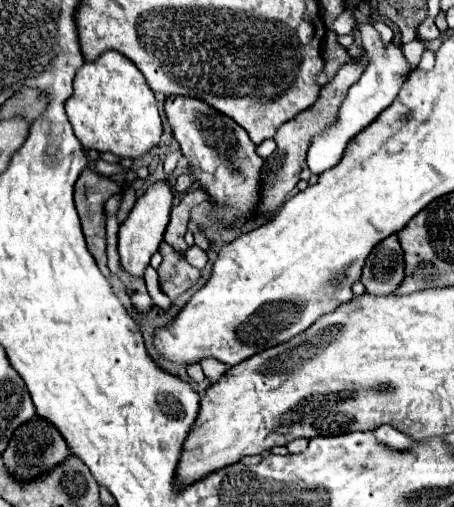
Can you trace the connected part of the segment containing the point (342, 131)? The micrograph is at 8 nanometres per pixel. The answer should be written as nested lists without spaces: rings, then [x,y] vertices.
[[[368,22],[356,24],[356,28],[362,32],[362,48],[366,50],[368,64],[364,68],[360,80],[348,90],[348,96],[342,102],[332,128],[328,128],[324,134],[316,136],[316,140],[310,144],[306,160],[308,160],[308,168],[312,174],[322,174],[340,162],[342,152],[344,152],[346,144],[350,142],[350,138],[356,136],[360,130],[364,130],[370,122],[374,122],[376,116],[396,100],[396,96],[410,72],[410,64],[402,54],[402,46],[398,46],[394,42],[384,44],[380,34]]]

